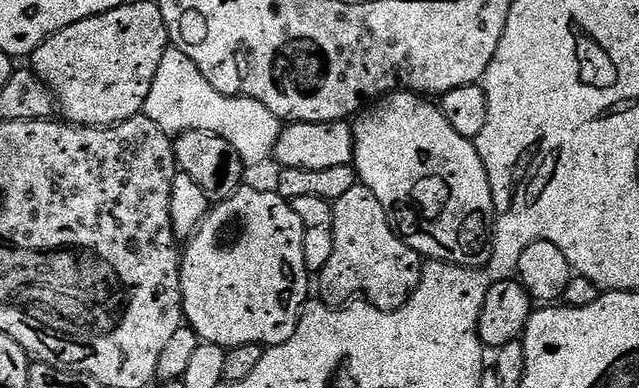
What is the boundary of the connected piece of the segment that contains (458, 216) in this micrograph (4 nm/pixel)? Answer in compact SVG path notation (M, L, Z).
M403 89L397 93L391 93L385 97L379 98L377 102L371 106L375 106L371 111L369 111L369 109L363 110L352 123L354 129L354 161L352 166L358 173L361 186L372 189L372 193L376 193L376 201L380 201L380 205L384 205L386 216L389 217L390 222L394 224L394 229L397 231L399 237L418 255L430 261L449 263L455 267L470 267L471 263L473 263L470 259L474 259L473 266L482 269L490 262L494 225L496 222L496 200L490 188L488 173L480 161L478 151L474 148L473 142L464 137L460 137L460 133L456 133L456 129L452 129L452 125L448 125L448 121L444 117L441 106L434 104L433 107L430 103L433 102L431 102L429 98Z

